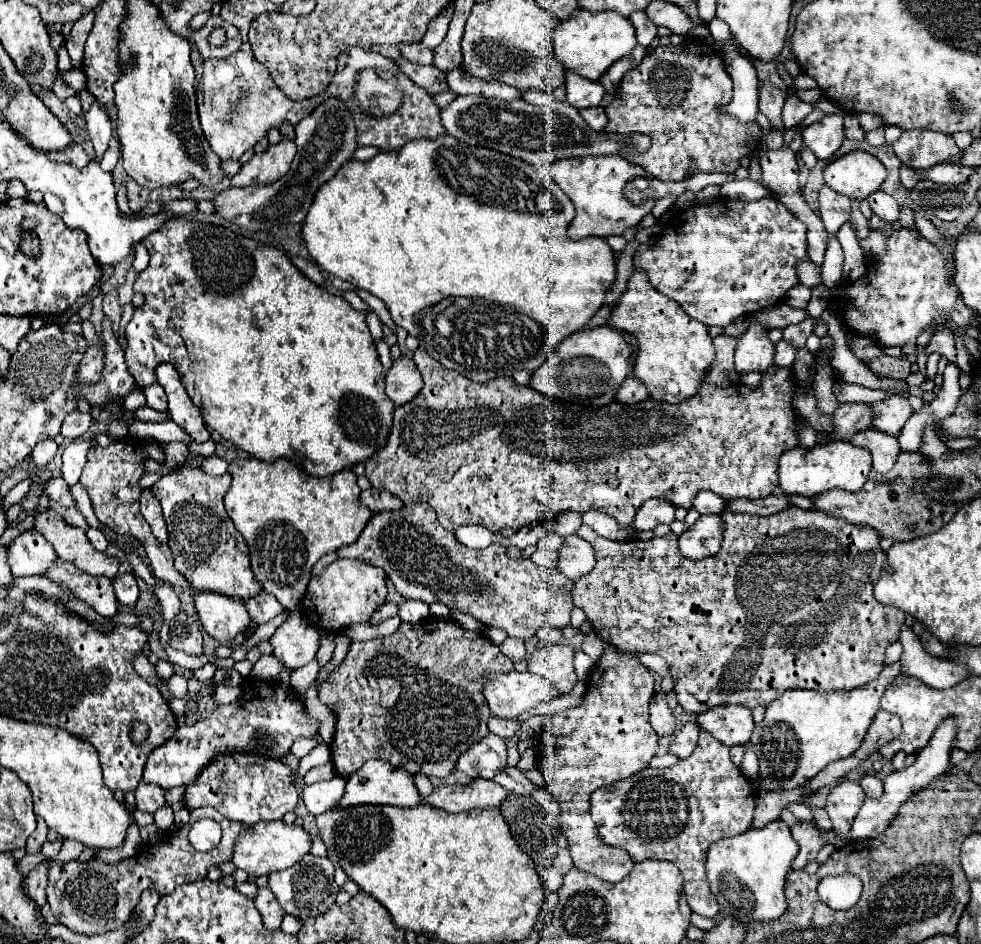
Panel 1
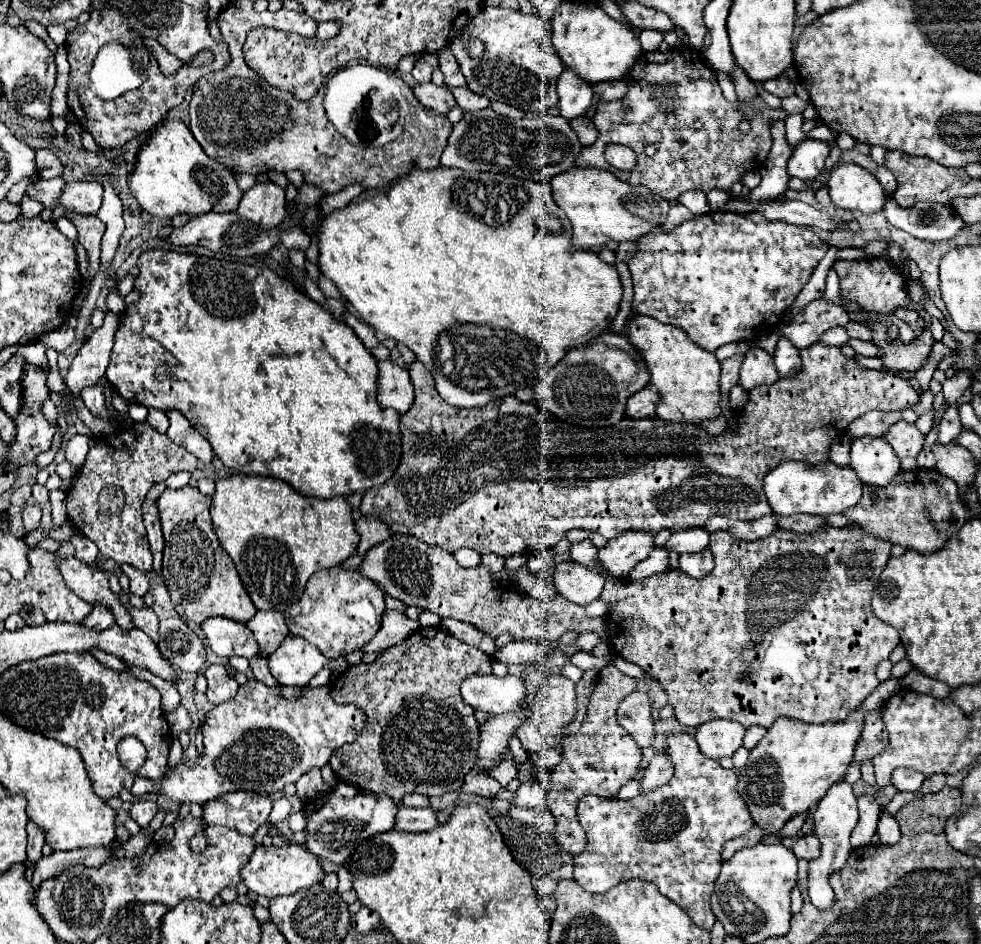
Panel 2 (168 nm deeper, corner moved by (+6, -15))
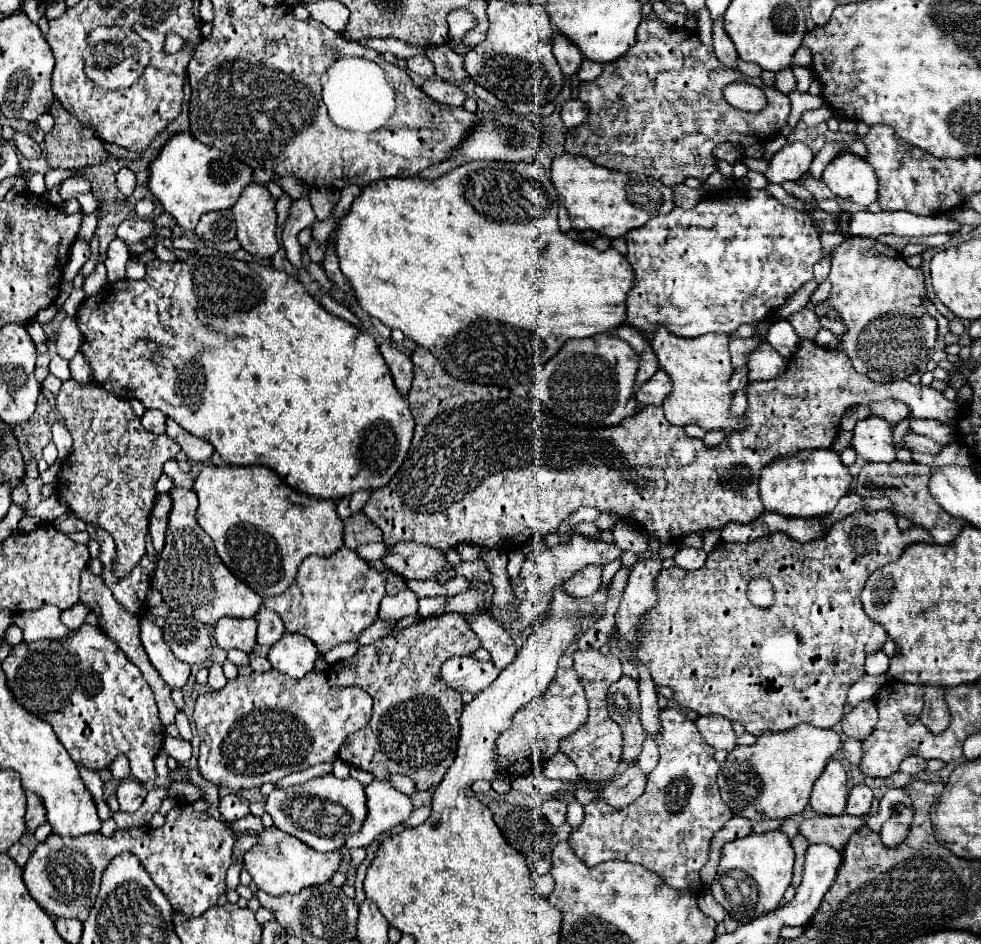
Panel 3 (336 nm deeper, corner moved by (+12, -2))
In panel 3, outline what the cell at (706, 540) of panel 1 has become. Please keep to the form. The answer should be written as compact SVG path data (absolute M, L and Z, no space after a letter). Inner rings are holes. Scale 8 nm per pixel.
M682 547L676 555L674 561L678 567L686 569L686 571L694 571L700 569L706 561L706 551L704 549L694 549L694 547Z

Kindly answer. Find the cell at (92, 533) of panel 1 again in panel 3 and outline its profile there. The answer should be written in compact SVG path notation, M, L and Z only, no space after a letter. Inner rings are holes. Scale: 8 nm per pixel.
M68 511L68 513L60 515L52 525L54 525L56 529L64 531L64 533L72 533L72 531L86 531L86 523L84 523L80 517L72 515L72 511Z

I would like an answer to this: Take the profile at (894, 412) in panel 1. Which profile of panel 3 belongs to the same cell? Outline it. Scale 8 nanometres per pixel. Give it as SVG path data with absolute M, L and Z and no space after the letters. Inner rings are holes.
M912 431L904 437L904 443L908 445L910 451L930 453L930 455L938 455L938 453L944 449L944 445L940 445L940 443L928 439L928 437L924 437L924 435L916 435L916 433L912 433Z

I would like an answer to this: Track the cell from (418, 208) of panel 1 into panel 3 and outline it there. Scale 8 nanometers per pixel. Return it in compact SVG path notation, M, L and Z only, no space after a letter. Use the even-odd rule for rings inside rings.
M468 161L452 171L448 171L446 175L438 177L438 179L418 179L418 177L392 177L392 179L380 179L376 183L370 183L368 187L362 189L360 197L356 197L356 201L352 203L352 209L350 213L340 221L338 225L338 231L336 231L336 255L340 259L340 271L344 273L344 277L348 279L348 283L352 285L354 289L354 297L358 301L358 305L372 317L378 317L382 323L386 323L388 327L392 329L400 329L406 337L410 337L412 341L416 341L420 347L426 347L428 351L432 351L442 363L446 363L446 371L454 377L464 377L468 381L474 381L474 383L484 383L484 385L498 385L498 387L516 387L516 385L526 385L530 383L530 379L534 377L534 373L548 361L552 359L560 349L562 345L568 341L568 339L580 339L580 337L592 337L592 335L598 335L598 333L606 333L610 329L616 329L620 325L626 323L626 297L628 297L628 291L632 289L634 285L634 271L630 269L630 263L628 259L618 253L616 249L606 249L606 251L598 251L586 243L580 243L580 241L574 241L570 237L566 237L560 229L558 229L558 195L556 195L556 189L550 181L550 177L544 173L544 169L538 165L538 163L508 163L508 161Z

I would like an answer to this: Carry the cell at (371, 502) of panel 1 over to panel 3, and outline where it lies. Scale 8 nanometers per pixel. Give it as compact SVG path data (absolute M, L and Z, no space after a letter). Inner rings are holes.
M354 513L344 521L344 545L348 549L358 549L366 543L380 543L382 531L362 513Z

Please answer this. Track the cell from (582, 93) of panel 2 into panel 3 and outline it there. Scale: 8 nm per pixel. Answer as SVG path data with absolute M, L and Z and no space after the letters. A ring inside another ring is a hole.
M554 29L552 49L554 49L554 57L556 57L562 73L574 75L580 67L580 61L582 61L580 49L574 43L568 43L568 39L564 35L560 35L560 31L556 31L556 29Z

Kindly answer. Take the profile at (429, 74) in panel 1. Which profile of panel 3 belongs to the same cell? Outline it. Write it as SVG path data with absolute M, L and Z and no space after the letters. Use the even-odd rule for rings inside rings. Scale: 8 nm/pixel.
M428 79L422 85L422 91L428 97L432 97L436 103L448 105L448 107L462 107L462 103L468 97L458 85L448 83L448 81L442 81L442 79Z

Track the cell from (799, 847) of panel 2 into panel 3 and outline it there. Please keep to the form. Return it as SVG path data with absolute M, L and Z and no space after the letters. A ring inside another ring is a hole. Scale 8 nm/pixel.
M874 798L873 804L868 815L864 817L852 817L852 815L834 815L834 817L822 817L822 815L816 815L816 817L810 817L810 819L804 819L802 825L800 825L800 833L810 841L810 843L826 843L830 847L836 847L836 849L844 849L844 845L848 843L850 835L860 829L868 817L876 815L876 811L879 809L879 800Z

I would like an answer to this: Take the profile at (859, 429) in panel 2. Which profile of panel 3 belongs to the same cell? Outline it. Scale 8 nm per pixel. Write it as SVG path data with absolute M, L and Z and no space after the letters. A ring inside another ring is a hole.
M886 399L886 401L878 401L870 405L872 415L876 417L884 417L890 425L900 423L902 419L906 419L910 415L910 409L906 403L898 401L898 399Z

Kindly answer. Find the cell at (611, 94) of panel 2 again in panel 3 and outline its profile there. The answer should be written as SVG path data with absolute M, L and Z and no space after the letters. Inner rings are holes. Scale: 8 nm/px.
M582 59L580 71L578 71L578 77L580 77L582 81L592 81L592 79L596 79L600 73L602 73L602 67L600 67L598 63L592 63L590 59Z

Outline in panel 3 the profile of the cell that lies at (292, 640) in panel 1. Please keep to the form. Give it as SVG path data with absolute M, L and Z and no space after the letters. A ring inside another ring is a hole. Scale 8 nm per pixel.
M288 633L278 643L274 643L268 653L268 661L272 663L272 667L292 679L300 679L308 671L312 671L316 657L316 645L308 637Z

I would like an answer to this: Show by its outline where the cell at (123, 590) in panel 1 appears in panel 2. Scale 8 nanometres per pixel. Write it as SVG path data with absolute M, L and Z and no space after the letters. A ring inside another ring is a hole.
M96 604L94 610L90 612L90 616L84 620L84 626L94 628L94 630L106 630L114 624L116 624L116 618L114 618L112 610L106 608L104 604Z

